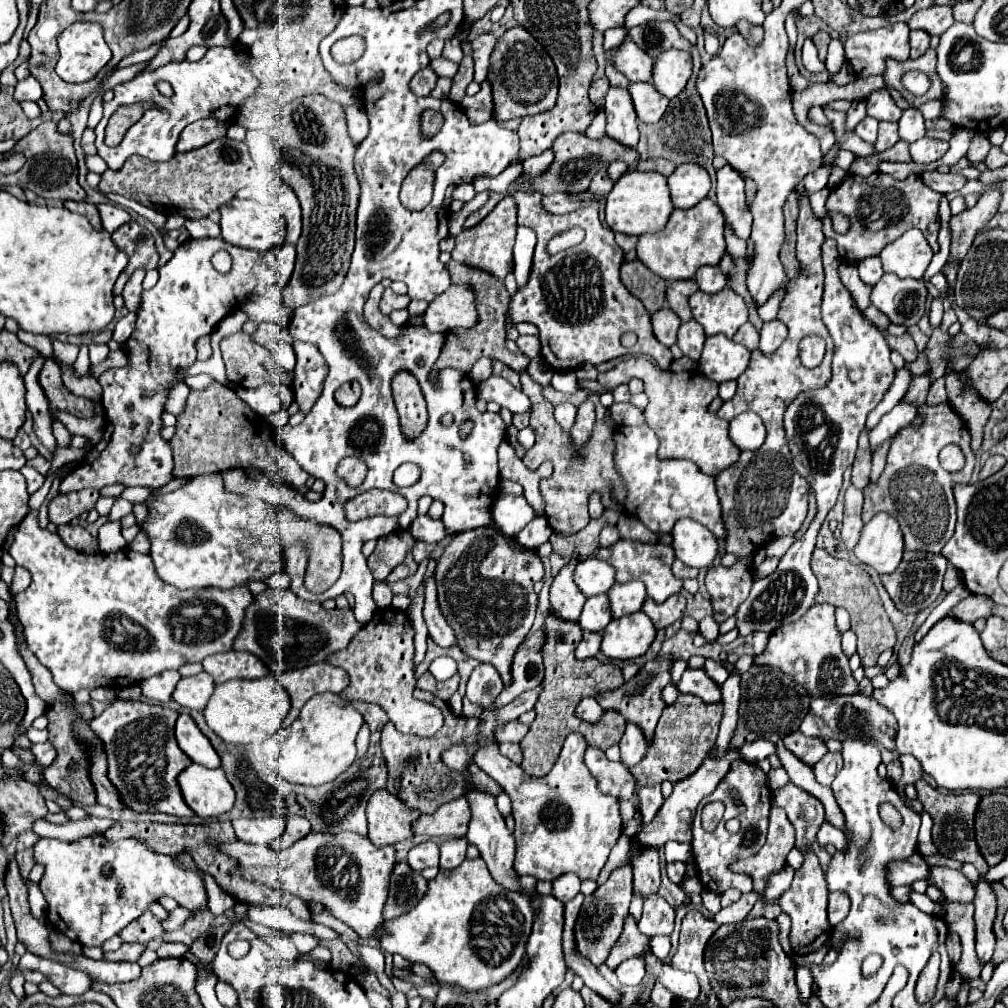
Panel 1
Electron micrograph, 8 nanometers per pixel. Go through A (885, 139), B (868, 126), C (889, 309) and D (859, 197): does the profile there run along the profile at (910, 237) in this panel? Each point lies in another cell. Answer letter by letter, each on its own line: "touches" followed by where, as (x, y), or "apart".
A: apart
B: apart
C: touches (902, 277)
D: touches (907, 231)

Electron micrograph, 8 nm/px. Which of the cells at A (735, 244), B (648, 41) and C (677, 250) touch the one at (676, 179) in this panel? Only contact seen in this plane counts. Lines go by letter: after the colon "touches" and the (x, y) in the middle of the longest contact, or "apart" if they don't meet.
A: apart
B: apart
C: touches (692, 206)

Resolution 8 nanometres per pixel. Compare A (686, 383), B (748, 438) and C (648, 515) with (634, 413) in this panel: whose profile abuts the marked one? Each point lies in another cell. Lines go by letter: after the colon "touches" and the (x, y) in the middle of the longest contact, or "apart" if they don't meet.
A: touches (644, 417)
B: apart
C: touches (631, 425)

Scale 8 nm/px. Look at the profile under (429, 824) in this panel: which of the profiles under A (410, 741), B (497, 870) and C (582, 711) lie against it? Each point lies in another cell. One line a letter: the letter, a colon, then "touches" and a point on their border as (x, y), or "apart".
A: touches (442, 804)
B: touches (470, 815)
C: apart

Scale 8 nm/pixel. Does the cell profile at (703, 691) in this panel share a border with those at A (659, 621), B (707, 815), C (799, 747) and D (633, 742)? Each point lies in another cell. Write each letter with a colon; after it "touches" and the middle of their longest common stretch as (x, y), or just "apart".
A: apart
B: apart
C: apart
D: apart

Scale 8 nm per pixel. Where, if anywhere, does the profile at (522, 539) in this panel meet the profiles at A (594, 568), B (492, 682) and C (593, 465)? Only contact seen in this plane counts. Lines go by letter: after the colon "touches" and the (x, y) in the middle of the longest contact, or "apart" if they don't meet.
A: apart
B: apart
C: touches (548, 524)

